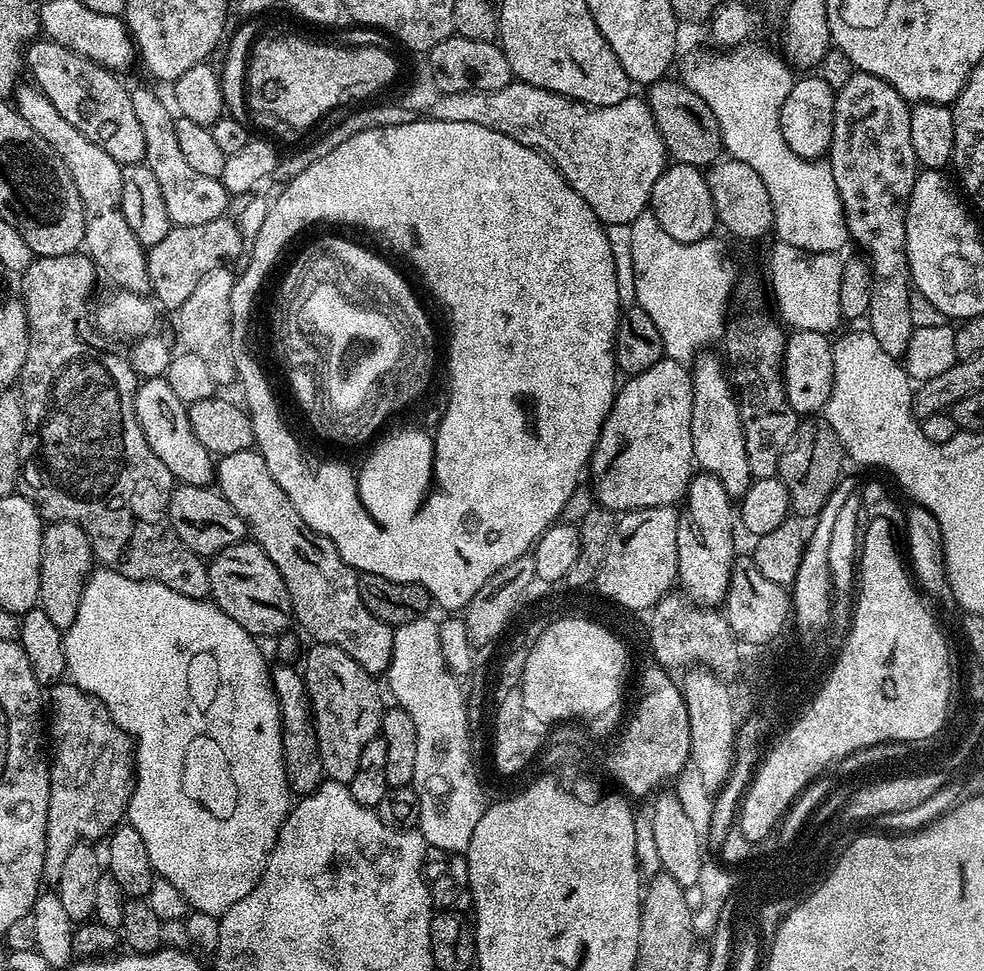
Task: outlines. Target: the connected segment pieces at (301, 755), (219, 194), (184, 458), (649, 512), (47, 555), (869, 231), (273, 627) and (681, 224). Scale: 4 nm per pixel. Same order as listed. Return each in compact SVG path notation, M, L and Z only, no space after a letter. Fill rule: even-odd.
M288 662L271 669L272 689L278 698L280 707L280 725L282 726L282 758L288 779L289 789L297 797L308 796L326 777L322 758L318 750L316 723L312 717L312 703L306 690L304 673L299 667L291 668Z
M135 89L132 92L134 102L134 115L138 123L142 125L142 135L146 137L146 154L143 163L150 166L154 173L154 179L162 190L162 199L166 201L166 210L170 213L173 225L202 226L205 222L214 222L214 218L225 215L229 210L230 197L224 188L224 183L219 179L205 178L198 174L188 163L188 159L182 154L178 146L178 134L176 133L176 120L171 107L168 108L146 89Z
M149 376L136 390L136 417L150 442L150 450L162 458L166 470L170 470L173 481L190 486L209 487L216 475L216 465L211 452L198 442L198 434L190 426L188 405L182 403L178 394L170 390L170 382L164 376Z
M671 504L626 512L617 519L616 532L612 535L612 541L606 550L606 558L602 558L602 566L594 581L594 588L605 596L603 597L605 601L623 610L630 610L630 608L651 610L662 597L673 591L678 580L676 571L678 570L679 521L677 509Z
M54 520L44 525L42 534L42 562L40 563L40 599L38 607L46 610L54 626L66 630L78 614L80 599L84 593L84 581L94 568L92 547L82 530L74 522Z
M859 70L853 71L850 82L846 82L846 86L842 86L836 92L836 101L834 102L834 134L832 135L832 144L828 147L826 157L834 174L834 186L838 186L838 194L840 195L842 210L844 211L844 221L848 227L848 235L851 243L853 245L856 243L861 248L859 251L862 253L863 259L867 260L868 269L870 270L872 281L870 282L870 306L868 307L868 315L866 317L866 328L867 331L874 334L874 338L878 338L878 346L889 358L896 358L896 356L900 358L905 355L914 329L914 321L912 322L912 296L914 300L914 292L910 287L908 259L906 258L906 210L908 209L910 190L914 190L914 182L918 175L914 145L910 142L911 113L912 109L909 101L904 100L902 94L898 94L898 90L894 90L894 86L890 86L890 82L886 82L874 74L866 74Z
M245 542L223 548L217 556L207 561L207 566L210 574L211 603L216 604L226 614L230 614L230 618L234 618L234 622L238 622L238 626L245 628L251 636L257 638L274 636L276 638L287 633L288 627L293 627L292 599L286 590L286 582L282 582L282 574L278 574L278 566L270 562L270 558L261 550L259 544Z
M669 163L664 173L654 182L650 210L658 218L658 226L678 238L678 242L698 242L707 240L718 228L714 198L710 198L710 186L707 175L701 169L689 164Z

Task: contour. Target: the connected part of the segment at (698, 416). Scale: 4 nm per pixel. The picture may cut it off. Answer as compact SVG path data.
M708 355L697 356L690 368L694 390L692 411L694 461L703 471L711 472L720 479L722 486L726 486L728 496L739 498L746 494L753 481L750 462L746 462L746 442L742 430L740 406L721 357Z

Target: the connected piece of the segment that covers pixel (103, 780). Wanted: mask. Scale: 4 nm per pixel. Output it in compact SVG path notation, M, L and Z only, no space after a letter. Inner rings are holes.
M77 684L51 685L50 802L46 818L44 880L55 882L62 874L66 854L81 841L103 841L125 819L136 774L134 741L116 725L108 707Z

